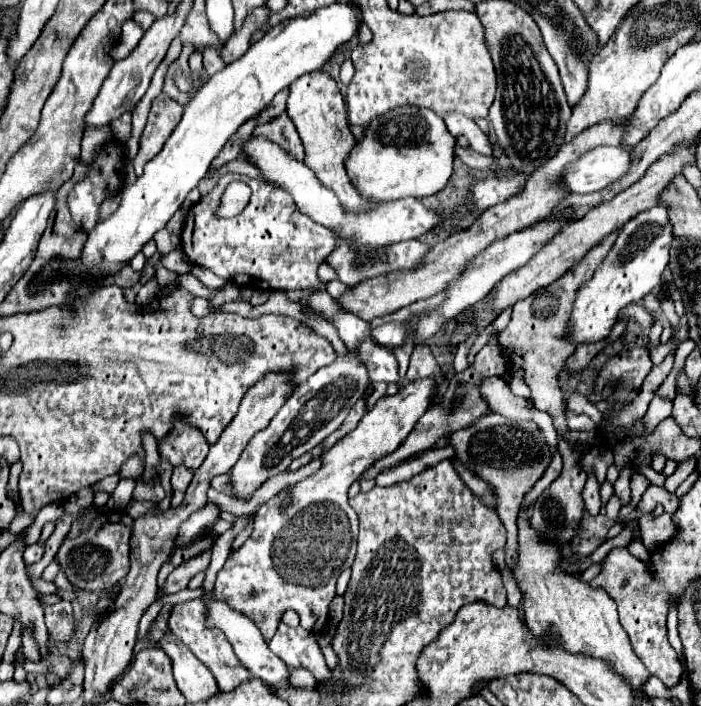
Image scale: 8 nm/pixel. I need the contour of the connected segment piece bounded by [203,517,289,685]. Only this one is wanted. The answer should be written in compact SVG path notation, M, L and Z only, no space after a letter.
M237 517L237 521L233 523L233 527L229 531L225 531L213 545L213 565L207 567L207 575L205 575L205 581L203 581L203 605L205 605L205 625L207 627L215 627L219 631L225 633L225 637L229 639L229 643L233 645L233 651L237 655L237 659L241 661L241 665L251 673L251 677L255 679L261 679L265 685L283 685L287 683L287 677L289 677L289 669L285 663L281 663L275 655L271 655L271 649L269 645L263 641L259 629L255 627L255 623L251 623L251 619L243 617L239 611L231 609L227 603L223 601L217 601L217 599L209 599L209 595L213 593L213 587L215 587L215 577L219 573L219 569L223 567L227 555L231 553L231 543L235 539L235 535L247 525L247 517Z

